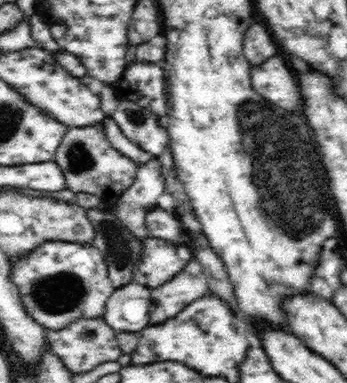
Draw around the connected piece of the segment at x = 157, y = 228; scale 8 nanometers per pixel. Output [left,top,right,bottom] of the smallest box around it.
[145,206,184,243]

